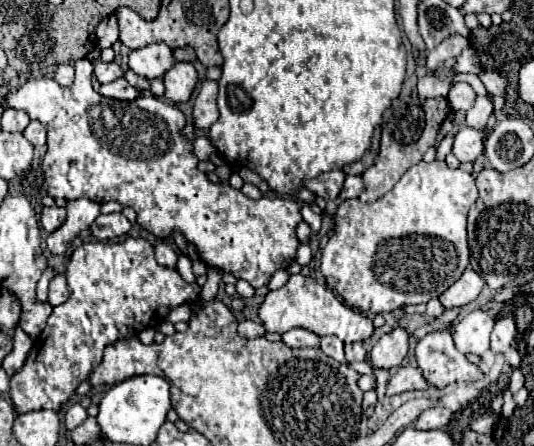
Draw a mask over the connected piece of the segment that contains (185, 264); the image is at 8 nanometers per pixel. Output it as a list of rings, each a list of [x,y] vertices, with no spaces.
[[[179,256],[179,262],[177,262],[177,270],[181,274],[181,278],[189,284],[195,282],[195,274],[191,272],[191,260],[187,256]]]

